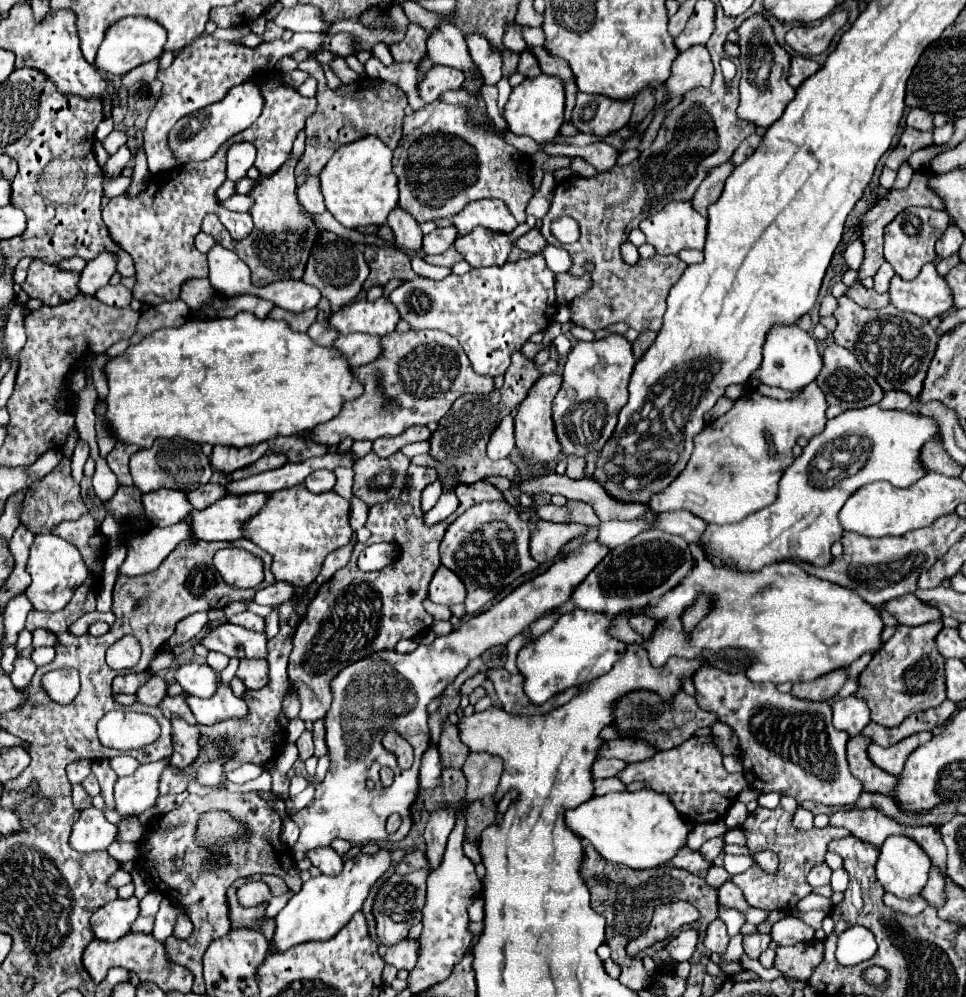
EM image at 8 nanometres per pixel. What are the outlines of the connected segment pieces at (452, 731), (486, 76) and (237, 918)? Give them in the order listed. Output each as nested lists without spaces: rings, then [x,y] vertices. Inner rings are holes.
[[[445,720],[441,724],[441,738],[439,738],[439,756],[441,764],[445,768],[461,768],[465,762],[465,756],[469,756],[469,748],[459,740],[455,724],[451,720]]]
[[[469,34],[467,36],[467,46],[471,50],[473,62],[479,66],[485,84],[497,86],[501,80],[501,54],[497,50],[491,50],[489,42],[481,34]]]
[[[237,880],[231,888],[229,888],[229,914],[233,920],[233,928],[261,928],[261,932],[265,932],[267,940],[273,938],[273,922],[265,922],[265,904],[253,906],[253,908],[243,908],[237,902],[237,888],[243,884],[245,880]]]

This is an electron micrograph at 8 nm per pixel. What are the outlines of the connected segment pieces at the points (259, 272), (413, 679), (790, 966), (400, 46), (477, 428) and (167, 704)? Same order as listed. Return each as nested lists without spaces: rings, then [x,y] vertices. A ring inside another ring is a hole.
[[[289,158],[279,170],[273,174],[259,174],[257,184],[251,188],[249,196],[253,198],[253,206],[249,214],[253,216],[255,228],[243,240],[233,240],[225,226],[221,226],[215,214],[207,214],[201,230],[211,234],[223,248],[235,250],[235,254],[249,266],[251,280],[255,286],[267,286],[277,280],[301,280],[307,258],[321,236],[321,228],[311,220],[311,216],[303,210],[297,200],[297,184],[295,184],[295,166],[299,158]]]
[[[599,540],[593,542],[583,542],[579,544],[573,552],[569,552],[565,558],[553,562],[545,572],[537,574],[535,578],[523,582],[521,586],[517,586],[509,596],[505,596],[501,602],[493,604],[489,610],[465,620],[457,630],[453,630],[447,636],[439,636],[433,644],[425,646],[419,644],[413,652],[409,654],[399,654],[395,650],[381,650],[375,652],[373,656],[365,656],[363,660],[357,660],[353,664],[349,664],[347,668],[343,668],[329,684],[331,694],[333,694],[333,704],[329,708],[329,712],[325,714],[323,722],[325,722],[325,744],[327,744],[327,754],[331,760],[329,772],[325,776],[325,780],[317,786],[315,790],[315,798],[311,804],[307,804],[303,810],[291,814],[291,820],[301,828],[301,836],[297,840],[297,860],[303,860],[307,856],[309,850],[313,848],[321,848],[321,846],[329,846],[335,838],[343,838],[351,844],[365,844],[365,842],[399,842],[403,840],[411,826],[411,806],[419,796],[419,764],[421,764],[421,756],[423,752],[429,748],[429,726],[427,726],[427,704],[441,696],[443,690],[455,680],[455,676],[473,660],[479,658],[485,650],[493,648],[493,646],[507,646],[507,642],[521,634],[525,628],[529,628],[537,618],[541,618],[543,614],[547,614],[553,608],[559,608],[561,604],[565,604],[573,592],[573,588],[577,588],[577,584],[581,584],[581,580],[585,580],[585,576],[609,554],[609,548],[605,544],[601,544]],[[389,730],[397,730],[411,746],[415,752],[415,762],[409,770],[401,770],[397,766],[395,754],[385,750],[381,744],[381,734],[389,732]],[[381,766],[389,766],[395,772],[395,780],[391,786],[383,788],[379,786],[379,768]],[[371,778],[375,782],[373,790],[367,790],[365,780]],[[397,812],[403,818],[401,828],[395,834],[387,834],[385,830],[385,822],[387,818]]]
[[[815,940],[815,943],[797,944],[795,949],[782,949],[778,947],[775,956],[775,968],[789,978],[799,978],[800,981],[808,981],[813,970],[822,962],[824,956],[824,944]]]
[[[409,24],[405,38],[401,42],[393,42],[389,50],[395,62],[417,64],[425,54],[425,44],[427,44],[427,32],[417,24]]]
[[[513,352],[511,356],[511,366],[505,372],[505,384],[499,390],[493,390],[489,394],[465,394],[461,396],[453,408],[437,422],[439,430],[435,430],[429,438],[429,456],[435,462],[441,462],[445,466],[455,466],[457,474],[455,480],[459,484],[473,484],[479,480],[485,480],[489,476],[505,476],[511,482],[517,482],[521,476],[521,470],[511,462],[511,460],[499,460],[493,462],[485,456],[485,448],[489,442],[491,432],[497,428],[497,424],[511,412],[515,410],[527,396],[529,388],[537,382],[539,370],[533,360],[525,358],[521,352]]]
[[[179,694],[179,696],[173,696],[173,698],[163,698],[161,700],[161,704],[159,704],[159,710],[163,712],[163,716],[165,718],[183,718],[187,724],[197,724],[195,722],[195,716],[193,716],[193,712],[189,712],[189,706],[185,704],[185,696],[187,694]]]

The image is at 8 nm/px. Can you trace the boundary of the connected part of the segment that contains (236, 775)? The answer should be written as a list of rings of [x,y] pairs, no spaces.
[[[243,764],[243,766],[239,766],[237,770],[229,772],[225,778],[227,778],[229,782],[233,782],[233,784],[245,784],[245,782],[249,782],[249,780],[253,780],[253,778],[257,778],[257,776],[261,776],[261,774],[263,774],[263,768],[261,768],[261,766]]]

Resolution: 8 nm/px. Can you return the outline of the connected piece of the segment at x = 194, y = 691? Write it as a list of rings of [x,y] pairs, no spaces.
[[[187,662],[175,670],[175,680],[183,692],[199,698],[209,698],[219,682],[219,676],[203,662]]]

